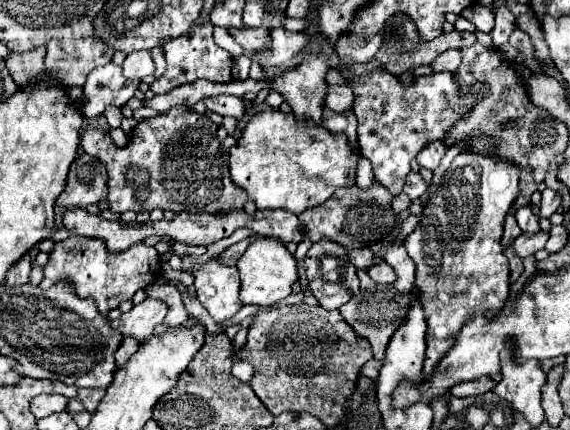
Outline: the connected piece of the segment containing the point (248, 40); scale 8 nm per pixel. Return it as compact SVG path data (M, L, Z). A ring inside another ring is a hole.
M231 29L229 31L235 41L245 49L245 53L261 53L263 49L267 49L267 33L269 29Z

